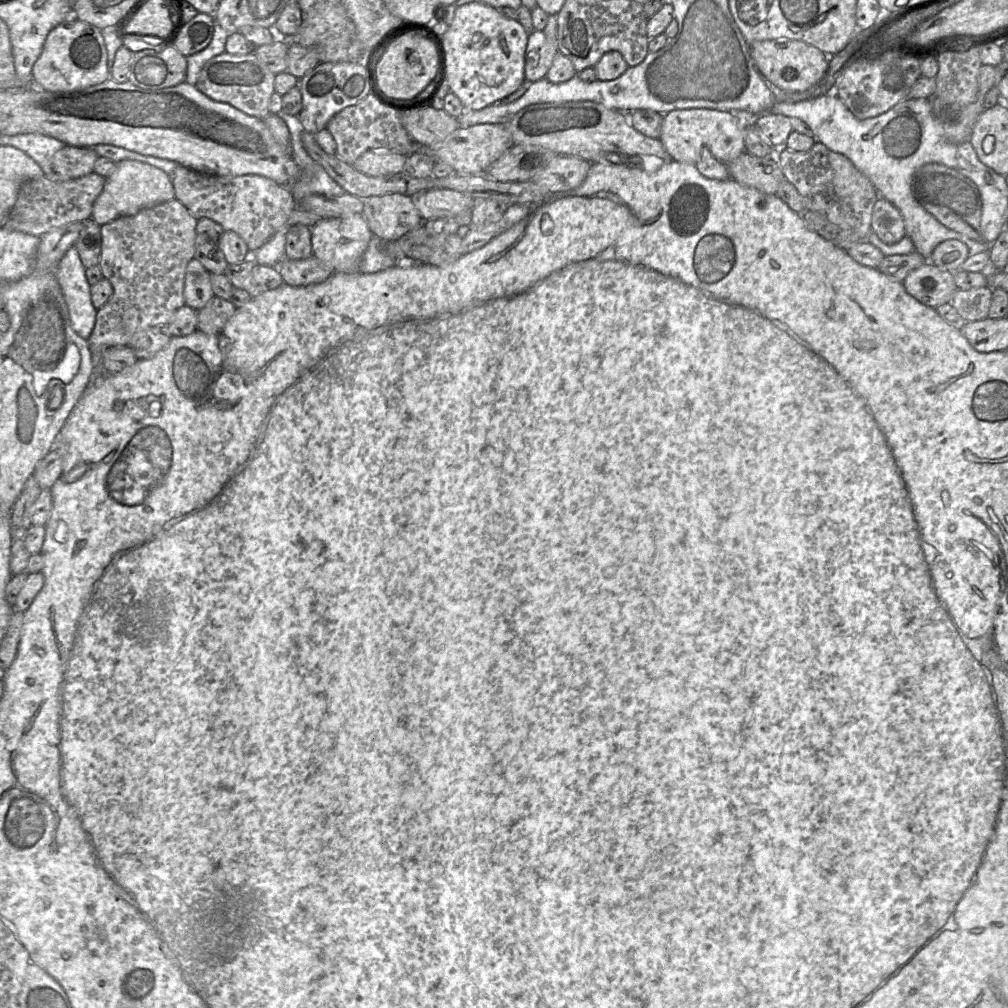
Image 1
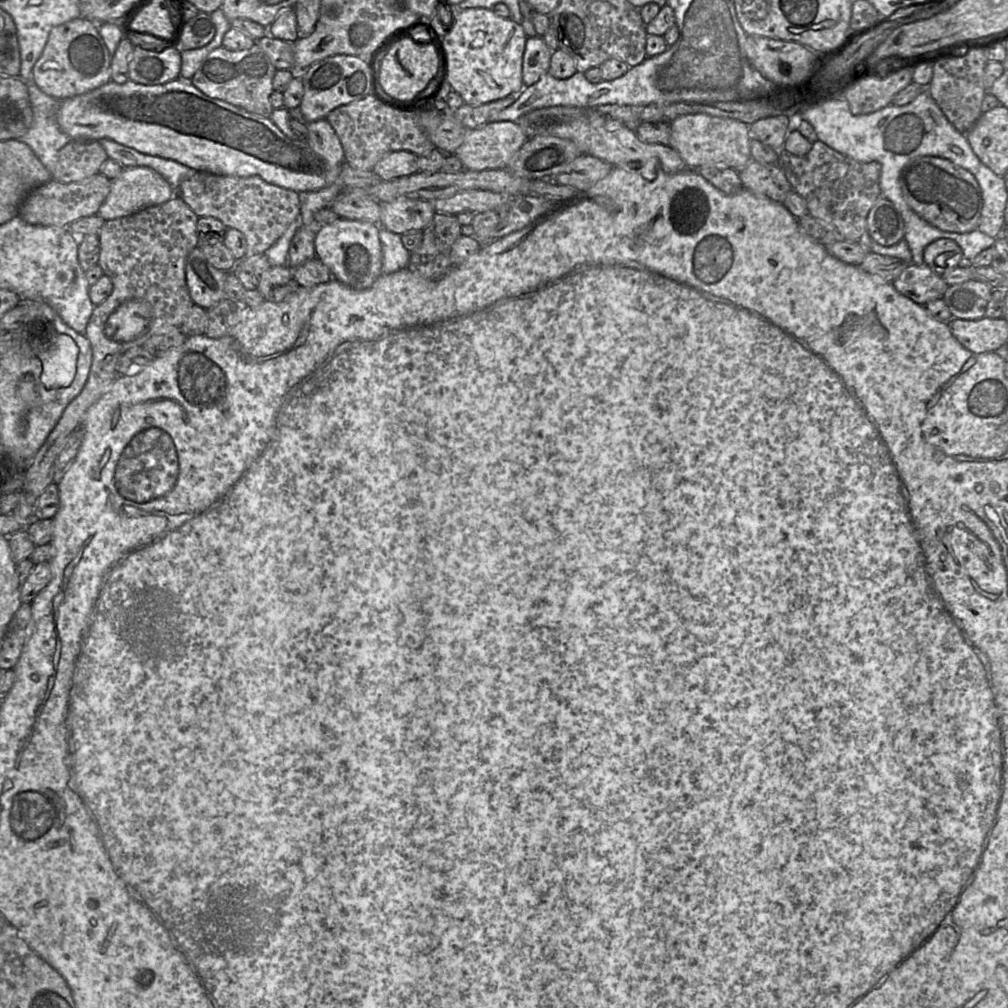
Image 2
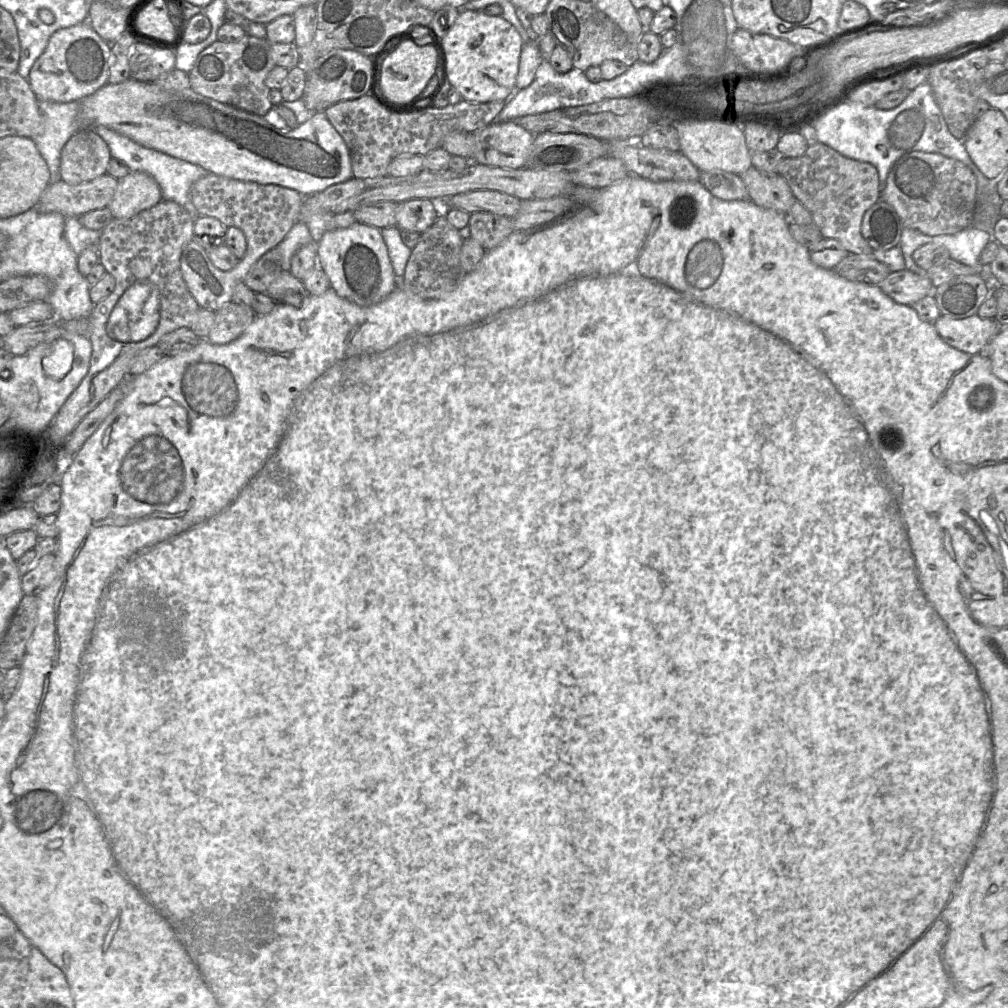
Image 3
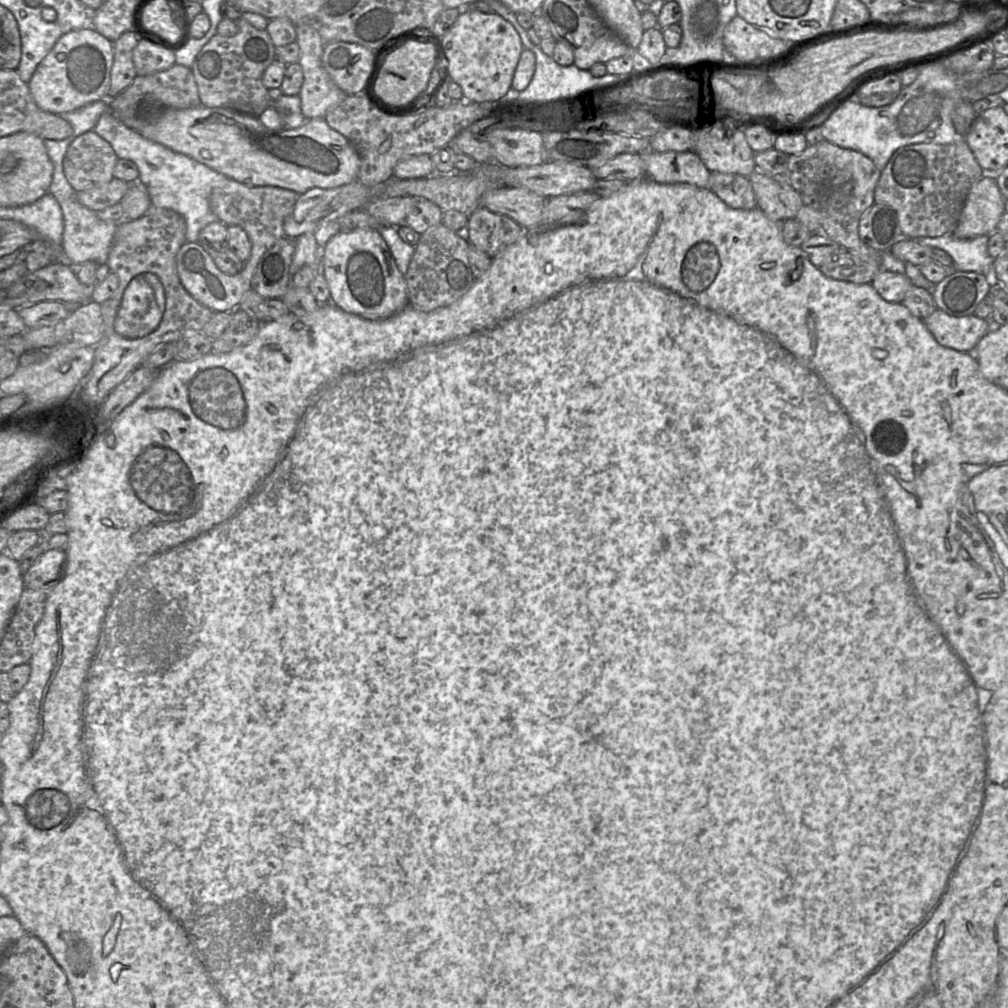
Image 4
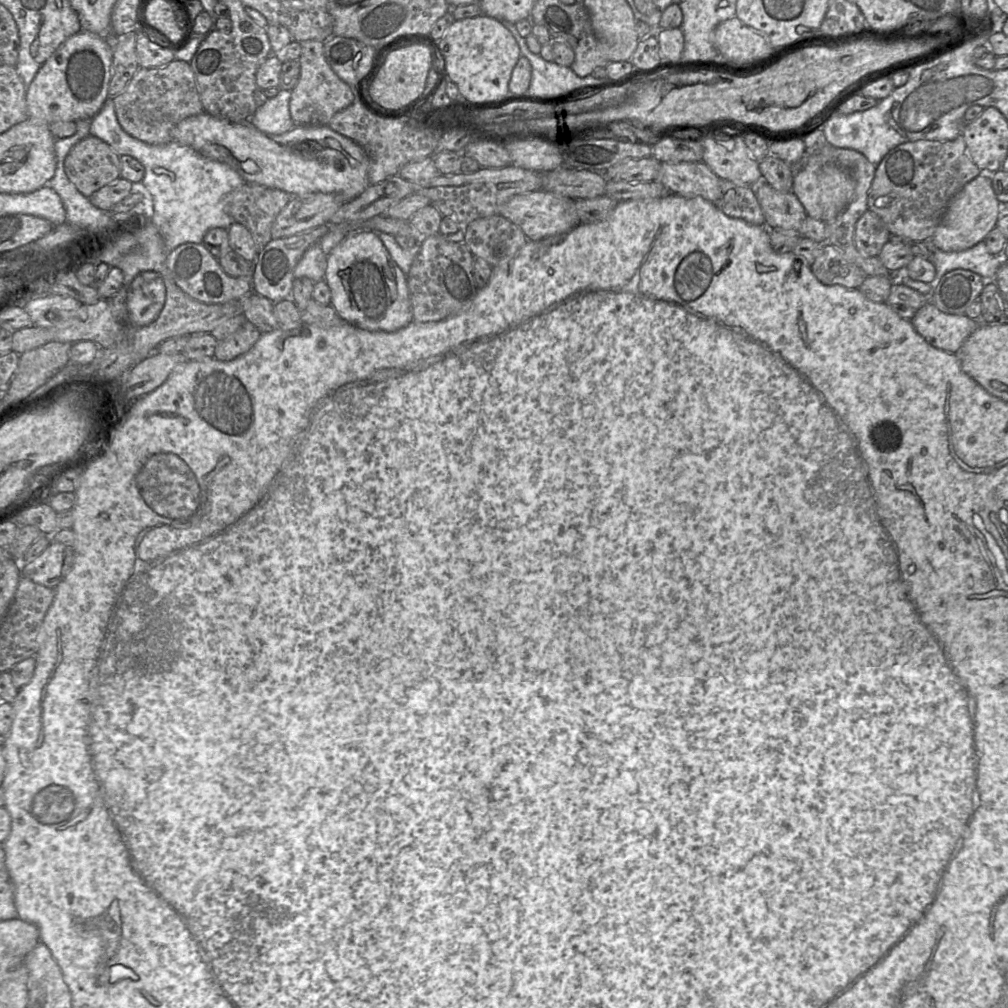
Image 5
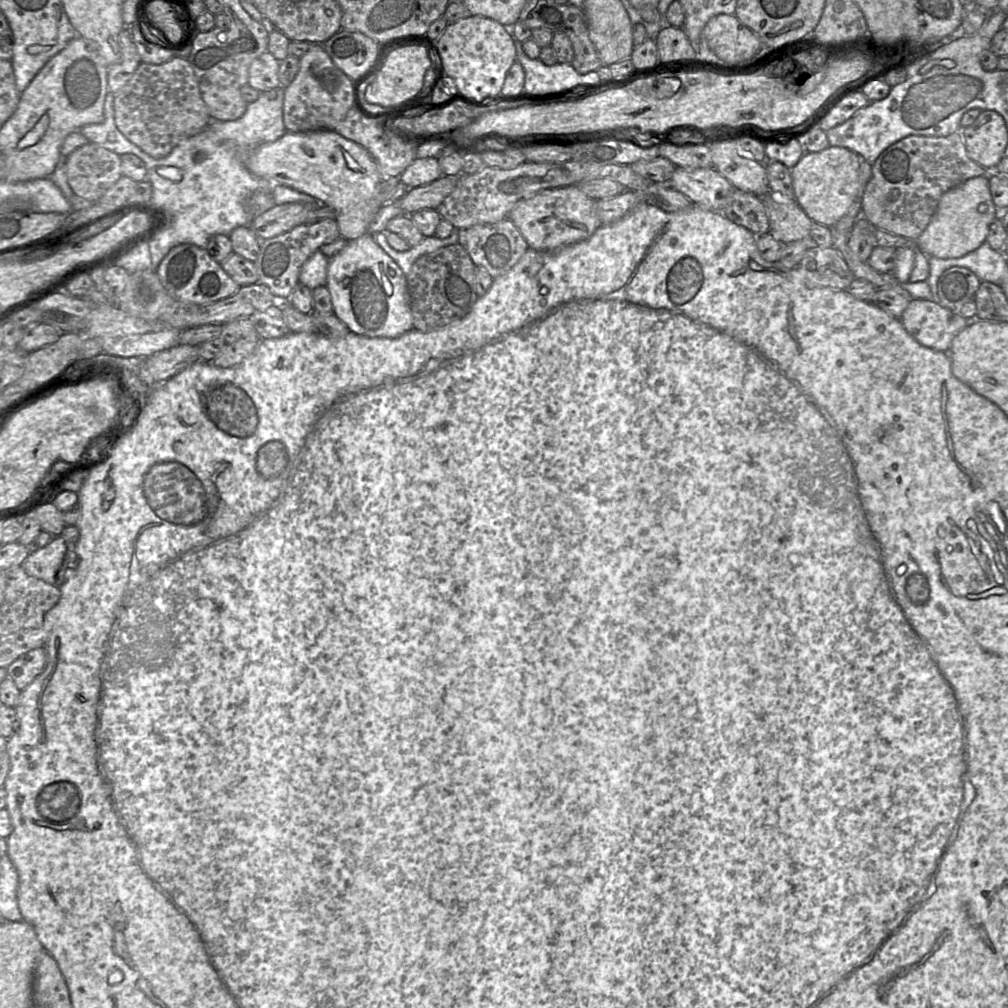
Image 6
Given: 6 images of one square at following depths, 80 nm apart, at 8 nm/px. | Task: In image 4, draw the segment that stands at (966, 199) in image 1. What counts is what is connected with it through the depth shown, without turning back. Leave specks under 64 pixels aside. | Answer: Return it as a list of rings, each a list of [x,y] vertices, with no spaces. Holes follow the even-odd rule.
[[[965,139],[946,145],[911,144],[897,149],[881,171],[874,191],[874,203],[886,205],[895,211],[904,238],[940,237],[944,234],[952,234],[970,188],[982,176],[983,169]]]

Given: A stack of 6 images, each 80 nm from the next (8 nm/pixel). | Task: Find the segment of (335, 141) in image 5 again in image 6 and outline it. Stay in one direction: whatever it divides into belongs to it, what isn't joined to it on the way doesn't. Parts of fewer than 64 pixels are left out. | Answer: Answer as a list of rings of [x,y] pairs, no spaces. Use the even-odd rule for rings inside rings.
[[[334,130],[286,132],[278,140],[257,147],[246,160],[246,168],[253,175],[267,180],[274,186],[290,187],[332,207],[336,212],[340,237],[348,241],[368,233],[368,226],[380,209],[380,202],[375,199],[375,189],[382,177],[374,158],[364,147]]]

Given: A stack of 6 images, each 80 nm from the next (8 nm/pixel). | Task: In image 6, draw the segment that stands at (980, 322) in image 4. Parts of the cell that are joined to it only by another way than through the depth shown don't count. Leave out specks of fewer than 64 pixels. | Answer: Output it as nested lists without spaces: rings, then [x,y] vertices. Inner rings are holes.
[[[912,299],[900,317],[906,331],[921,345],[936,351],[948,352],[955,336],[963,330],[969,320],[933,301]]]

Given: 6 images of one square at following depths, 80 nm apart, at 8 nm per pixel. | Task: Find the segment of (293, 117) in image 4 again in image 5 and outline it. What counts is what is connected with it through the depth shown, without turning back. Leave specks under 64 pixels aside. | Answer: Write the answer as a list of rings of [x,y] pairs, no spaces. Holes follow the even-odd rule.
[[[280,90],[271,99],[259,106],[250,118],[250,122],[261,132],[269,135],[281,135],[292,130],[295,125],[289,112],[291,91]]]

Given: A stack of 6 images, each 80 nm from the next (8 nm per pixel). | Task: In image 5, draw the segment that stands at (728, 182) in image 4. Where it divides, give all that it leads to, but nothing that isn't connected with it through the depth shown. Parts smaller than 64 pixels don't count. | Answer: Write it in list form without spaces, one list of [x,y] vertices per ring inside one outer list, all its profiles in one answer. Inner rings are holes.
[[[721,180],[720,196],[714,204],[729,217],[742,219],[752,225],[765,225],[754,187]]]

